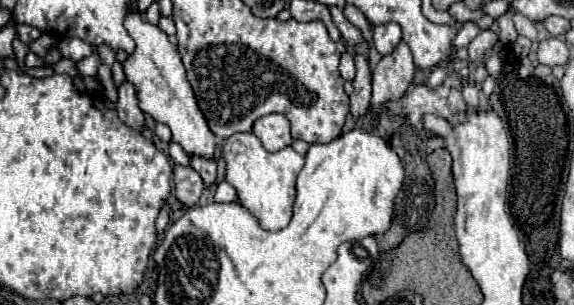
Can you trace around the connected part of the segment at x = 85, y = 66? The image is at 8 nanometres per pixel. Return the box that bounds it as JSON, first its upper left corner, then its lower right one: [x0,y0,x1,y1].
[76,51,102,77]

